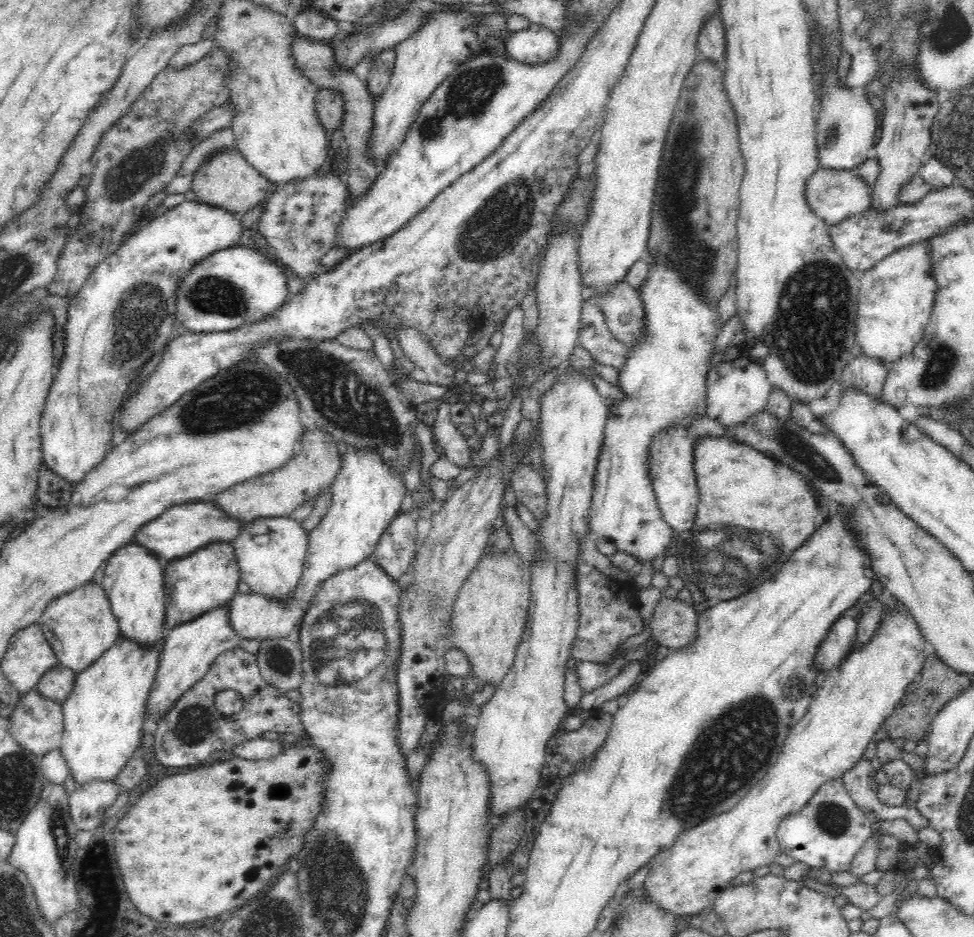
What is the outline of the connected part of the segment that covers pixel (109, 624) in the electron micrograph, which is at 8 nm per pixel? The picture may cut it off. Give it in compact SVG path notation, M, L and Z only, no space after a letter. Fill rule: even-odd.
M91 582L55 598L44 609L38 625L56 655L58 664L76 674L94 664L97 658L111 649L120 638L118 623L112 615L108 595L101 585Z

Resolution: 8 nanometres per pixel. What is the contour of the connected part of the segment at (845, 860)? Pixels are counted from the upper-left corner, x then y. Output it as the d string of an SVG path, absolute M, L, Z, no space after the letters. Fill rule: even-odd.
M841 777L825 782L797 813L783 818L776 828L776 840L781 853L796 863L831 874L848 873L852 862L872 834L872 821L848 794Z

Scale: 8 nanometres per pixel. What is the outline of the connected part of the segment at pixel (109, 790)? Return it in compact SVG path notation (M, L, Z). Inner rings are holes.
M114 781L84 783L69 794L68 813L70 813L70 817L72 817L72 821L74 821L74 825L76 825L76 829L80 831L81 835L98 829L98 824L100 824L104 812L114 804L116 798L118 798L118 785Z

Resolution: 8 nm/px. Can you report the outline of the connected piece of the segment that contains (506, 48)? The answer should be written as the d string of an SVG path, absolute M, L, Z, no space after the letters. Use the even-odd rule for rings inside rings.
M531 23L526 29L508 31L501 51L518 62L540 64L552 58L557 47L556 33L540 24Z

